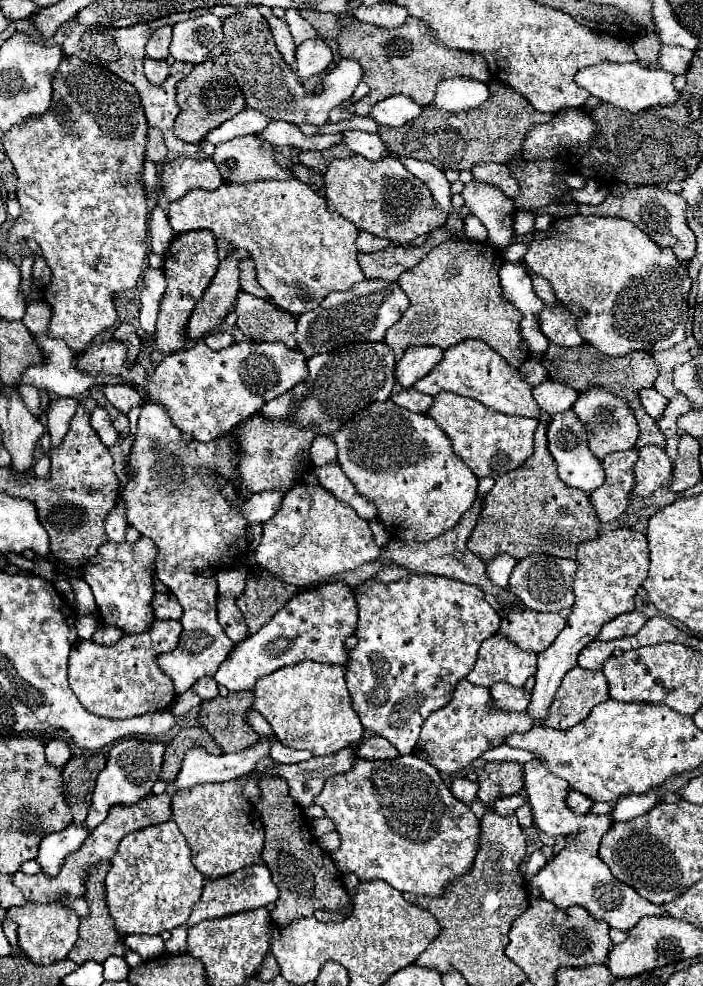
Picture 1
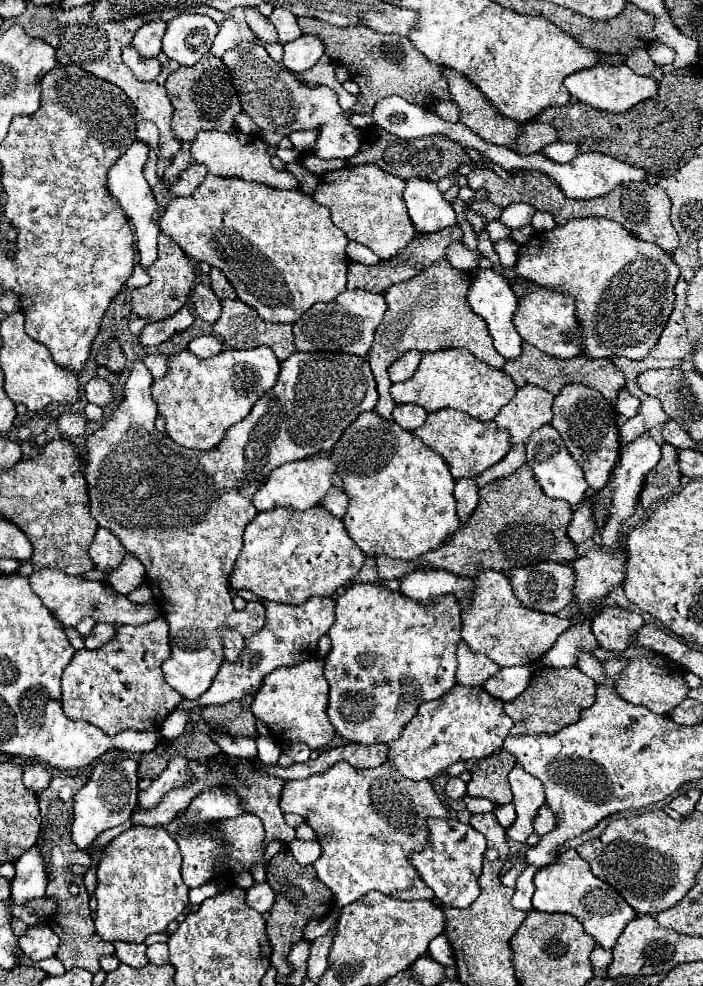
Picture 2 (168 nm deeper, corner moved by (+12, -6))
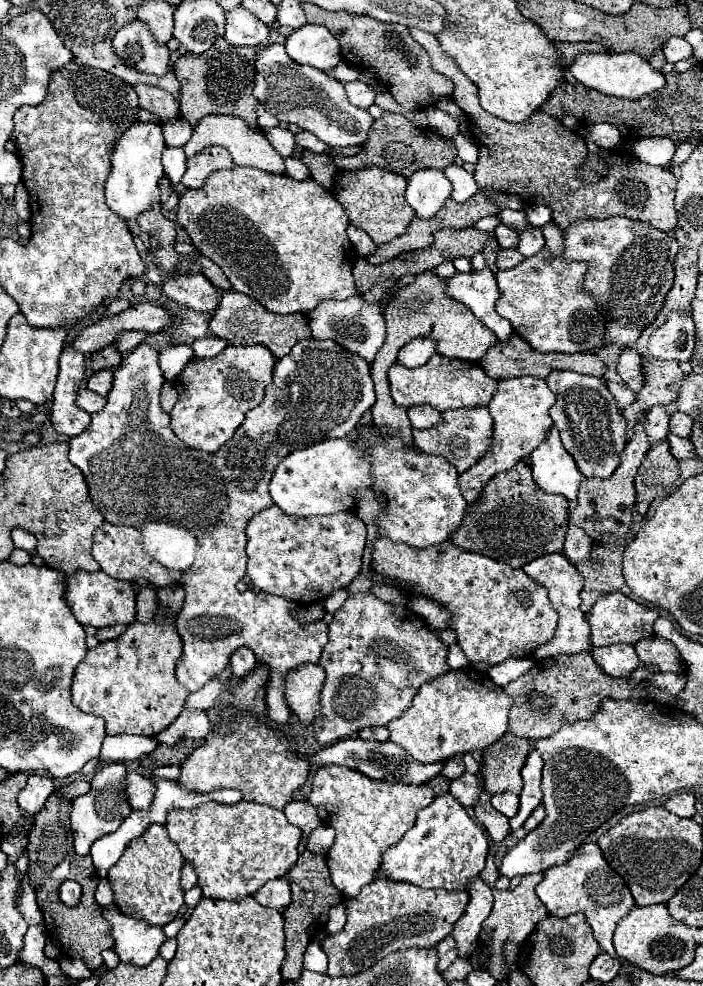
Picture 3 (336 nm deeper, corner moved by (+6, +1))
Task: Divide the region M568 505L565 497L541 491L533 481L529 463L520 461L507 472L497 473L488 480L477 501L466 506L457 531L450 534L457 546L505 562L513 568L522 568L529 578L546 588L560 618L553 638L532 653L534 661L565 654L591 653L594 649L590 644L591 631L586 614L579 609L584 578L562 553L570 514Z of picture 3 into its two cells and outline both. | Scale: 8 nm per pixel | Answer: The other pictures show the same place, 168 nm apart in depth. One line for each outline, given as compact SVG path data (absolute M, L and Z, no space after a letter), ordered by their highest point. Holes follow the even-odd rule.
M520 461L507 472L497 473L488 480L477 501L466 506L465 516L460 520L457 531L450 534L450 539L469 552L483 554L487 558L505 562L519 569L545 554L562 553L568 527L568 514L570 514L568 505L569 501L565 497L541 491L533 481L529 463Z
M552 553L545 554L545 556L525 564L522 570L529 578L546 588L549 600L560 617L553 638L546 644L537 647L531 658L534 661L539 661L565 654L591 653L594 649L593 645L590 644L591 631L586 614L579 609L581 604L580 592L583 589L584 578L582 578L577 567L566 560L563 553Z

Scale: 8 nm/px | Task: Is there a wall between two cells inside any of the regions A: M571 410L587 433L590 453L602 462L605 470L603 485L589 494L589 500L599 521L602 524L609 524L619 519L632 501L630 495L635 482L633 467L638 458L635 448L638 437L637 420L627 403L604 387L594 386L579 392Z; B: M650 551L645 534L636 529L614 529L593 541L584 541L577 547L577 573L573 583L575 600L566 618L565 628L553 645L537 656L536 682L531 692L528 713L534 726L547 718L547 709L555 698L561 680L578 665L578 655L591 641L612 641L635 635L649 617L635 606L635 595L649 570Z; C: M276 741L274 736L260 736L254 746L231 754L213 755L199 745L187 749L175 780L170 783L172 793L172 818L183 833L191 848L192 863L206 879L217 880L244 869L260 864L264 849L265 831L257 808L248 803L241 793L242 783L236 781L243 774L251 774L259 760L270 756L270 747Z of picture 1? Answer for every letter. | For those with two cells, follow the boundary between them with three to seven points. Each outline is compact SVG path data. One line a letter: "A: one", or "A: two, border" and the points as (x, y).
A: two, border (634, 448), (616, 450), (608, 454), (601, 461)
B: two, border (635, 609), (622, 612), (611, 618), (598, 631), (596, 639)
C: two, border (235, 780), (205, 782), (196, 784), (193, 787), (180, 788), (173, 791)

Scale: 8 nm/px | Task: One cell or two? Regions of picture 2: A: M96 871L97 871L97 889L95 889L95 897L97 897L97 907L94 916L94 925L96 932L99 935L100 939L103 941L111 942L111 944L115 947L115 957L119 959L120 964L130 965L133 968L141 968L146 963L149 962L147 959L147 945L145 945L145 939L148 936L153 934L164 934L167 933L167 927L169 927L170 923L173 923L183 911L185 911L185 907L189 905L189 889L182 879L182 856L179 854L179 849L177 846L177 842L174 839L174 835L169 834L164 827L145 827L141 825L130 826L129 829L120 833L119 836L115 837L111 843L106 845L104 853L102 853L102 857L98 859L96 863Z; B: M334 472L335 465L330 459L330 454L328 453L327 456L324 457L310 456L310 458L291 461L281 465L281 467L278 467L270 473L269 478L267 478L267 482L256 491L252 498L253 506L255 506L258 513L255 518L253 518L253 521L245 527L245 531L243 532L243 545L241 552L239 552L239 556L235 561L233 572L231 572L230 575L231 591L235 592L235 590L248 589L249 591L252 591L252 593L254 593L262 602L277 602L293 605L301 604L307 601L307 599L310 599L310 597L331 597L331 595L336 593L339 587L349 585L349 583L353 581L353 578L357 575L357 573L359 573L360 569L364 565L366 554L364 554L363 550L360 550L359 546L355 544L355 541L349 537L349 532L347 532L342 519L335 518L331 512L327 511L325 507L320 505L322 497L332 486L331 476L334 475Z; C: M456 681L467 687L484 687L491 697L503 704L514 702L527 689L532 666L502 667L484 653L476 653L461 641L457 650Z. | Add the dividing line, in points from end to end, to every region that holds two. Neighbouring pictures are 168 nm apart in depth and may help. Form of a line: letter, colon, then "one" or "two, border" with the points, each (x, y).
A: two, border (143, 942), (113, 941), (111, 943)
B: two, border (319, 504), (317, 503), (304, 510), (298, 510), (292, 506), (277, 506), (258, 512)
C: two, border (502, 668), (492, 676), (482, 686)

